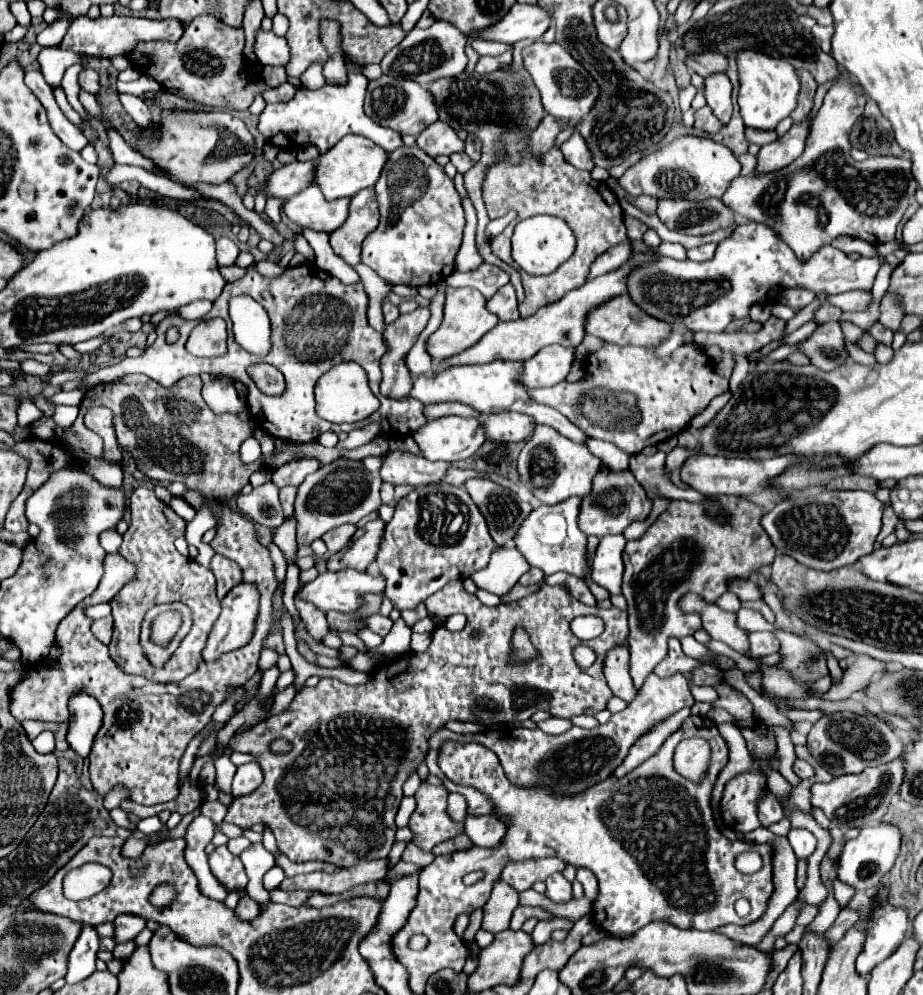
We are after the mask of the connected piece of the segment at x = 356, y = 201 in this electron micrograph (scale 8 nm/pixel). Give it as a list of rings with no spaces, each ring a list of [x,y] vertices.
[[[365,188],[351,198],[349,218],[331,232],[331,248],[349,266],[357,266],[361,260],[361,242],[379,224],[379,204],[375,188]]]

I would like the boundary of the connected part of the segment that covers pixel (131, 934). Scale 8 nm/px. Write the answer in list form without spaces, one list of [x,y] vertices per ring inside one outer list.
[[[119,914],[115,918],[115,928],[117,928],[115,940],[125,942],[125,940],[135,938],[145,928],[145,920],[141,916],[135,916],[135,914]]]

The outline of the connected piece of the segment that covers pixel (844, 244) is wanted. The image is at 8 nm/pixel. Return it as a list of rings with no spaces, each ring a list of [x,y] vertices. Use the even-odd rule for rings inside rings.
[[[839,236],[839,238],[837,238],[837,240],[835,240],[831,246],[833,246],[833,248],[839,248],[839,250],[841,250],[841,252],[845,252],[845,254],[849,254],[849,252],[857,252],[857,254],[861,254],[861,256],[879,258],[879,260],[881,260],[881,264],[885,264],[885,258],[877,254],[877,248],[875,248],[875,246],[867,246],[865,242],[857,240],[857,238]]]

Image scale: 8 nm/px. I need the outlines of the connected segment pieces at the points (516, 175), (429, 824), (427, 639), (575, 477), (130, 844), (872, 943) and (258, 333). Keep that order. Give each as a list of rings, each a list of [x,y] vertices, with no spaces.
[[[519,136],[519,140],[515,140],[515,144],[511,144],[511,148],[507,148],[507,160],[503,160],[503,164],[511,164],[517,168],[495,166],[495,168],[489,168],[489,172],[487,172],[487,180],[483,186],[483,200],[487,206],[489,218],[501,218],[509,210],[517,212],[517,220],[511,222],[499,236],[491,238],[491,250],[503,262],[515,266],[513,256],[511,256],[513,228],[519,220],[537,216],[537,214],[551,214],[551,216],[563,218],[577,238],[577,248],[571,254],[571,258],[565,260],[549,276],[531,276],[531,274],[519,270],[521,280],[523,280],[523,290],[525,290],[525,302],[519,304],[521,318],[533,316],[539,308],[553,304],[553,302],[561,300],[567,292],[583,286],[591,262],[599,254],[609,250],[611,246],[617,246],[627,240],[627,232],[625,232],[625,224],[623,224],[623,210],[619,206],[617,196],[613,194],[613,190],[607,184],[595,182],[589,172],[577,170],[575,166],[567,164],[563,160],[563,154],[557,148],[553,148],[553,152],[545,158],[531,158],[525,152],[525,142],[527,142],[527,136]]]
[[[421,784],[417,794],[417,810],[409,820],[409,828],[417,834],[417,844],[431,850],[435,844],[459,834],[463,824],[451,822],[447,816],[447,790],[443,786]]]
[[[413,632],[413,638],[411,638],[411,650],[413,652],[425,652],[431,644],[431,636],[429,634],[417,634]]]
[[[535,426],[531,440],[525,442],[517,460],[519,478],[525,480],[529,492],[541,504],[559,504],[571,496],[589,496],[593,478],[601,472],[601,462],[587,450],[585,444],[575,444],[565,436],[559,436],[549,426]]]
[[[133,837],[128,838],[123,845],[123,856],[135,860],[139,859],[146,848],[147,841],[147,839],[137,840]]]
[[[887,908],[887,912],[873,922],[867,932],[863,952],[857,956],[857,972],[869,974],[877,964],[889,958],[907,932],[907,912],[903,908]]]
[[[251,296],[231,298],[229,316],[233,322],[235,342],[253,354],[269,352],[269,316],[255,300],[251,300]]]

